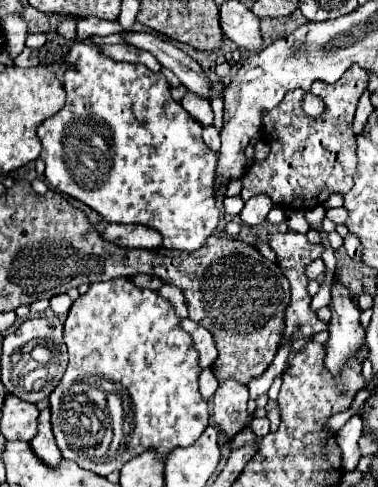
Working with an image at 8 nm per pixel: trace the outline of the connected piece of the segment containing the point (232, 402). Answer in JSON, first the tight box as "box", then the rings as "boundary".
{"box":[214,379,250,437],"boundary":[[[226,379],[214,393],[214,423],[226,433],[226,437],[234,437],[244,427],[250,425],[250,413],[246,409],[248,403],[248,387]]]}

